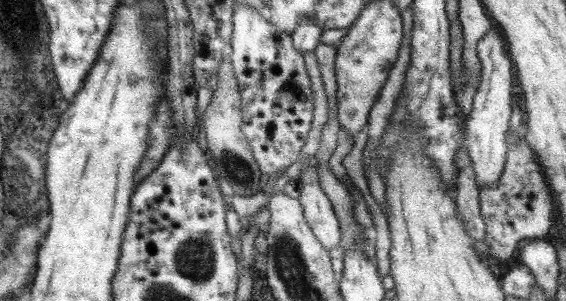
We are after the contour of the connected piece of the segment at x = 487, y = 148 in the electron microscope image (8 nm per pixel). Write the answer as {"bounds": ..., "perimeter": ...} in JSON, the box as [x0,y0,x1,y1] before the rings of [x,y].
{"bounds":[464,23,511,189],"perimeter":[[[491,23],[490,30],[477,41],[477,58],[481,63],[480,81],[472,97],[471,109],[466,116],[464,146],[469,150],[471,168],[479,189],[493,186],[501,176],[507,156],[508,120],[511,112],[511,65],[506,43],[497,26]]]}

